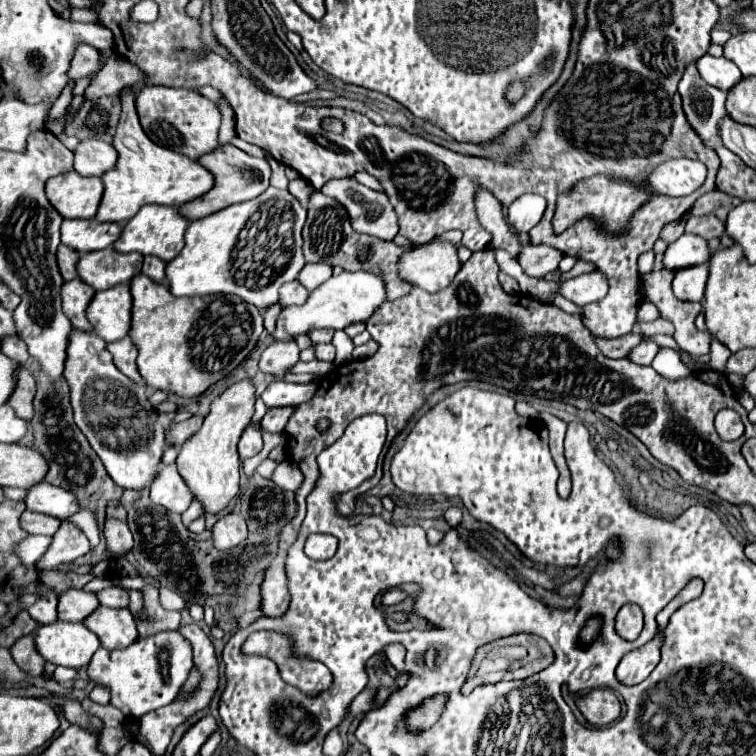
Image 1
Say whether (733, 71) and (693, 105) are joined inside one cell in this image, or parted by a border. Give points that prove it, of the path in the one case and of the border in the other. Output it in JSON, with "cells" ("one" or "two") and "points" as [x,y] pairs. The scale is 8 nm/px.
{"cells":"two","points":[[695,62],[697,74],[700,74],[700,77],[706,83],[717,87],[720,91],[727,92]]}

